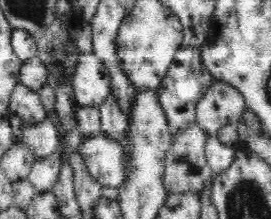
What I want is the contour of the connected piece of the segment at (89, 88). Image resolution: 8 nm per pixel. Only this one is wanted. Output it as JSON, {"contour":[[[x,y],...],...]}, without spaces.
{"contour":[[[93,52],[80,54],[71,84],[79,106],[100,107],[111,91],[109,70]]]}

